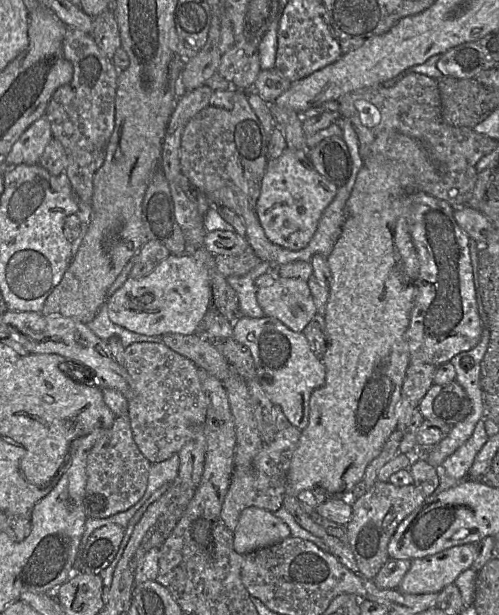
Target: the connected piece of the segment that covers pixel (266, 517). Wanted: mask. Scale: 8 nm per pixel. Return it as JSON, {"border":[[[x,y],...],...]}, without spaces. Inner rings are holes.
{"border":[[[252,506],[245,508],[239,516],[233,531],[233,546],[237,553],[245,555],[289,536],[289,527],[273,512]]]}

